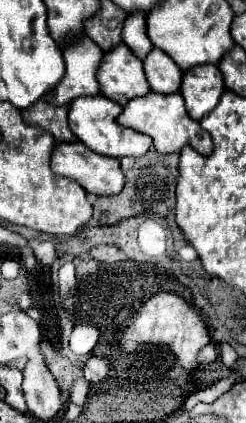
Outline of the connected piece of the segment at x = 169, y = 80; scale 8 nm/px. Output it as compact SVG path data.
M154 47L152 53L144 59L144 71L152 91L162 95L172 95L180 91L182 71L166 53L160 53L160 49Z

